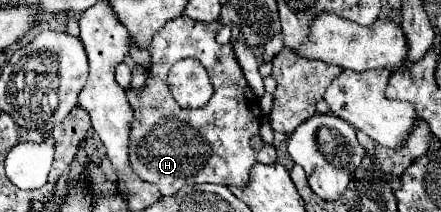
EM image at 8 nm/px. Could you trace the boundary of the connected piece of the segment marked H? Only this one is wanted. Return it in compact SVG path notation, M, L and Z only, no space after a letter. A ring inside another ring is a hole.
M186 16L166 22L166 26L154 34L148 48L152 64L144 88L140 92L134 92L132 88L126 90L134 108L130 138L132 168L142 180L156 184L164 196L178 192L186 182L244 186L248 172L256 162L276 162L274 146L262 146L260 150L252 148L252 138L260 134L258 96L248 86L232 44L216 42L220 28L220 20L206 24ZM182 58L198 58L202 66L206 66L214 86L212 98L198 110L180 108L166 84L170 66Z

